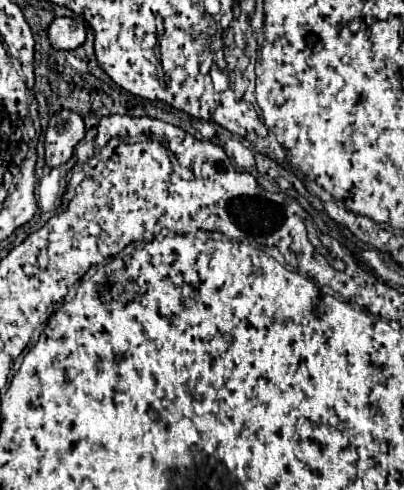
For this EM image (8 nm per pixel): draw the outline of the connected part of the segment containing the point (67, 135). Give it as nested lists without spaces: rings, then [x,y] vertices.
[[[64,109],[52,115],[44,139],[48,167],[64,165],[72,157],[76,143],[82,141],[84,135],[86,135],[86,125],[76,111]]]

